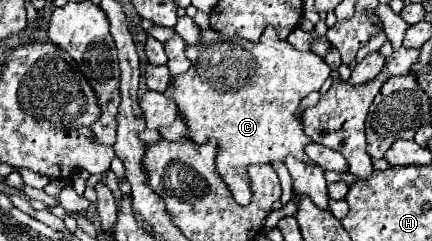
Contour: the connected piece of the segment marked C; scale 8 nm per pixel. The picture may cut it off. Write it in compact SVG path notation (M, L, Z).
M211 28L201 34L201 44L187 46L191 68L185 76L177 76L171 82L173 100L189 124L189 138L193 142L217 140L217 172L223 176L233 198L247 206L253 198L247 176L249 166L283 162L287 156L311 162L305 154L311 138L303 132L303 122L295 112L305 96L321 90L331 68L321 56L301 52L287 40L281 40L273 28L265 28L257 44L229 38Z

